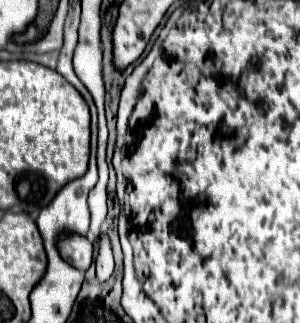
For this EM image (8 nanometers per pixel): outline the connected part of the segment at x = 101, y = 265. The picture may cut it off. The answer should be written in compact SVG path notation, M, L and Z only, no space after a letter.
M101 236L101 240L99 240L99 256L97 256L97 280L105 282L113 274L113 268L115 268L115 262L113 262L109 238Z

